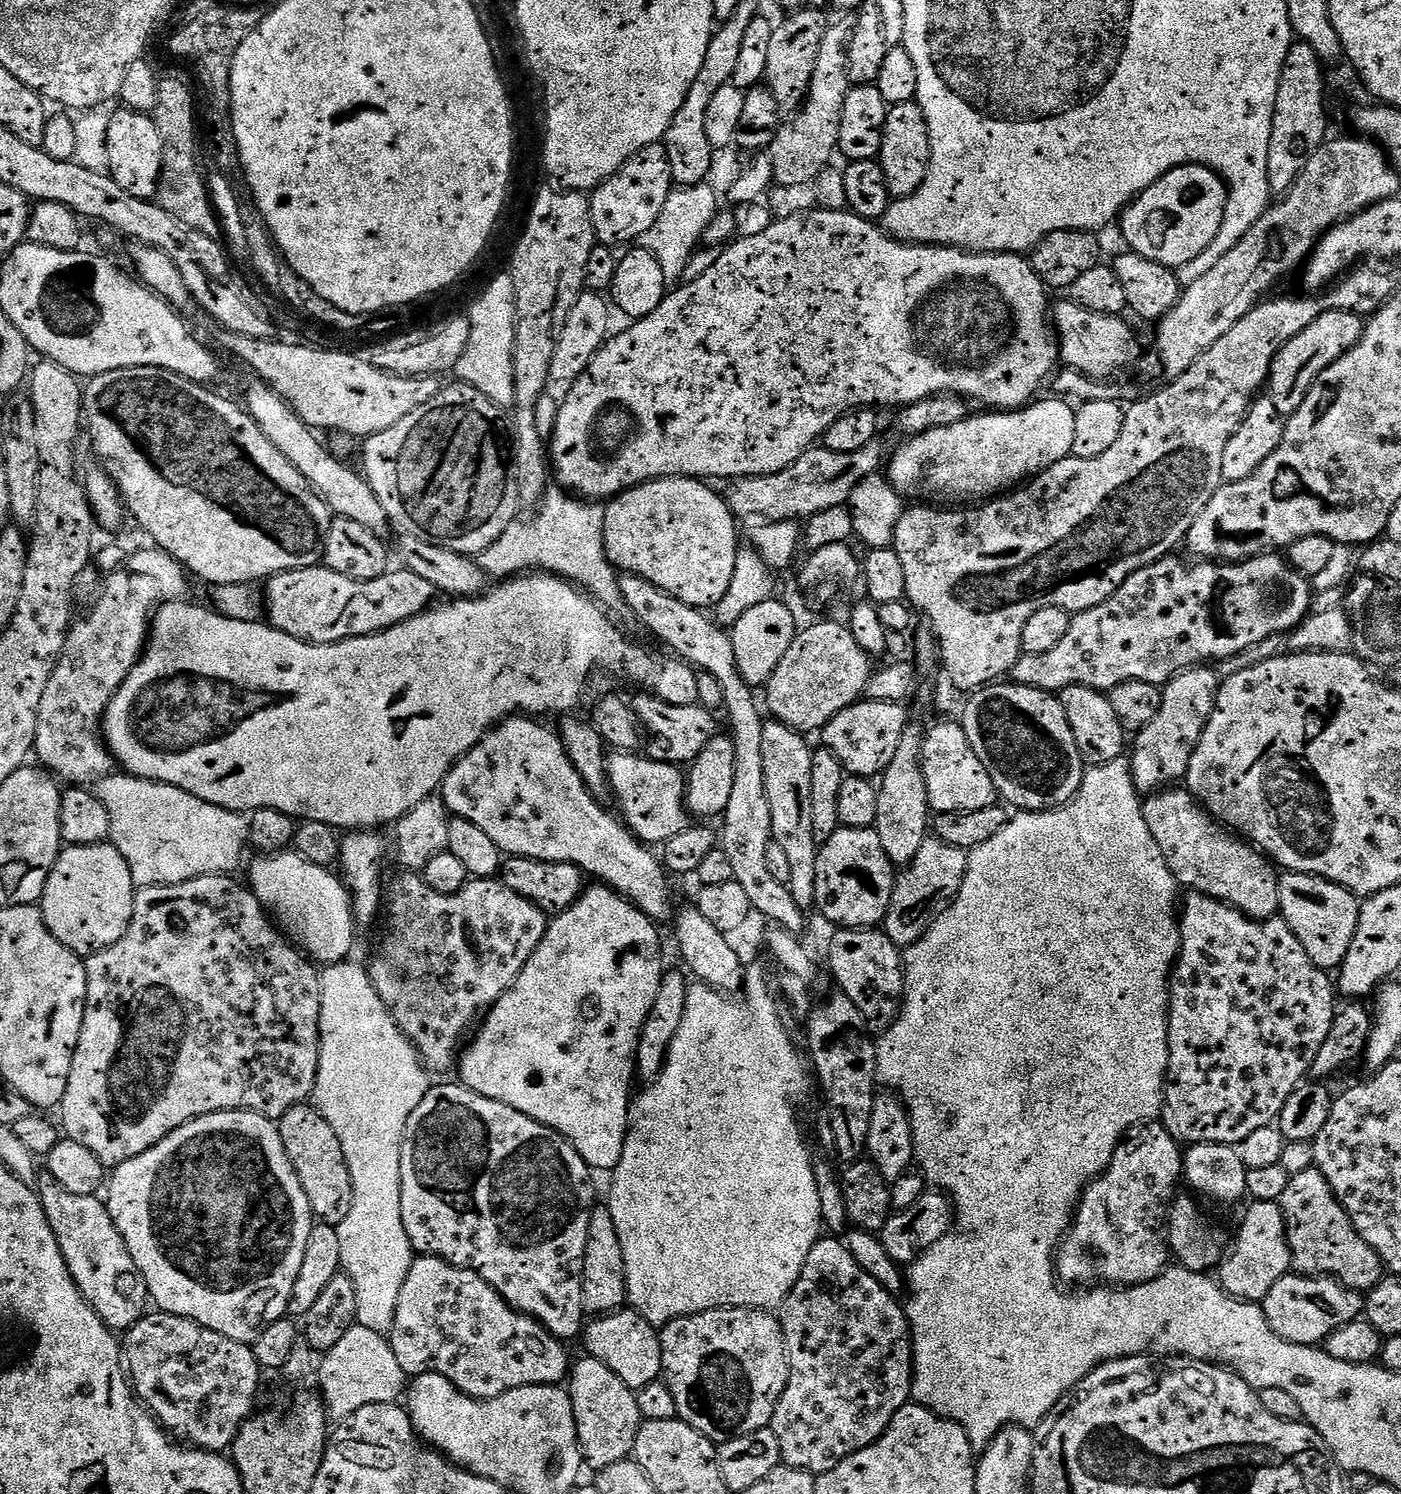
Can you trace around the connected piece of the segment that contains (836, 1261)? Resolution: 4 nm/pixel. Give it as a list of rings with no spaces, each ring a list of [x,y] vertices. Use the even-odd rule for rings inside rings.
[[[821,1238],[810,1250],[806,1258],[806,1266],[802,1266],[802,1274],[798,1282],[790,1290],[790,1294],[784,1299],[778,1308],[778,1319],[784,1331],[784,1341],[788,1351],[788,1385],[774,1410],[774,1418],[771,1422],[771,1430],[780,1443],[780,1458],[787,1467],[797,1468],[803,1472],[819,1474],[832,1472],[834,1466],[838,1466],[847,1456],[853,1456],[858,1450],[869,1448],[875,1440],[883,1436],[884,1431],[890,1426],[894,1414],[901,1406],[909,1403],[912,1394],[912,1329],[908,1323],[908,1317],[897,1297],[887,1292],[879,1282],[866,1270],[858,1266],[858,1262],[852,1257],[847,1243],[843,1239],[827,1240]]]

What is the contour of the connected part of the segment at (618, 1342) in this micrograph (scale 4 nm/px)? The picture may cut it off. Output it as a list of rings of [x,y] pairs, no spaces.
[[[617,1310],[593,1320],[596,1321],[593,1324],[591,1321],[582,1332],[582,1341],[588,1347],[587,1355],[591,1359],[614,1370],[614,1374],[618,1374],[618,1378],[622,1378],[622,1382],[626,1382],[626,1386],[633,1390],[661,1379],[664,1367],[660,1333],[647,1318],[635,1310]]]

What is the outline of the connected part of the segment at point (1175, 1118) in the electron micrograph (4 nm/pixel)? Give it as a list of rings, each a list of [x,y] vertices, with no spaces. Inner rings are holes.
[[[1199,894],[1189,895],[1189,900],[1182,904],[1182,919],[1180,926],[1180,954],[1174,965],[1174,971],[1170,981],[1170,1011],[1168,1014],[1168,1052],[1174,1052],[1174,1062],[1178,1060],[1192,1060],[1196,1062],[1196,1056],[1200,1056],[1200,1064],[1208,1060],[1208,1108],[1204,1104],[1196,1106],[1196,1114],[1184,1114],[1186,1108],[1182,1110],[1172,1110],[1170,1114],[1162,1114],[1162,1123],[1168,1129],[1173,1138],[1185,1145],[1193,1144],[1241,1144],[1254,1130],[1262,1130],[1269,1127],[1279,1117],[1283,1110],[1284,1103],[1290,1098],[1297,1088],[1305,1083],[1304,1075],[1308,1071],[1312,1072],[1318,1052],[1322,1050],[1322,1044],[1330,1034],[1333,1020],[1338,1013],[1338,1003],[1332,997],[1334,984],[1328,981],[1329,973],[1325,969],[1319,968],[1306,954],[1302,942],[1290,930],[1290,926],[1283,918],[1273,918],[1270,920],[1254,920],[1244,915],[1237,908],[1231,908],[1228,904],[1223,904],[1221,900],[1215,900],[1209,896]],[[1190,1040],[1192,1054],[1178,1054],[1176,1050],[1182,1048],[1182,1042]]]

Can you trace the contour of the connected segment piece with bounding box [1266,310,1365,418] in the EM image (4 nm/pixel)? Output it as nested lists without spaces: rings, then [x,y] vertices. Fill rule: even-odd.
[[[1352,310],[1321,311],[1317,320],[1310,322],[1310,326],[1302,330],[1302,334],[1290,338],[1290,342],[1282,346],[1282,350],[1274,358],[1272,371],[1269,372],[1266,381],[1267,395],[1272,399],[1281,416],[1285,418],[1293,416],[1298,406],[1302,406],[1318,374],[1322,374],[1322,370],[1328,368],[1329,361],[1342,358],[1342,354],[1346,354],[1360,341],[1360,336],[1364,333],[1365,321],[1359,320],[1356,315],[1357,313]],[[1327,352],[1329,361],[1327,359],[1316,360],[1319,356],[1326,355]]]

